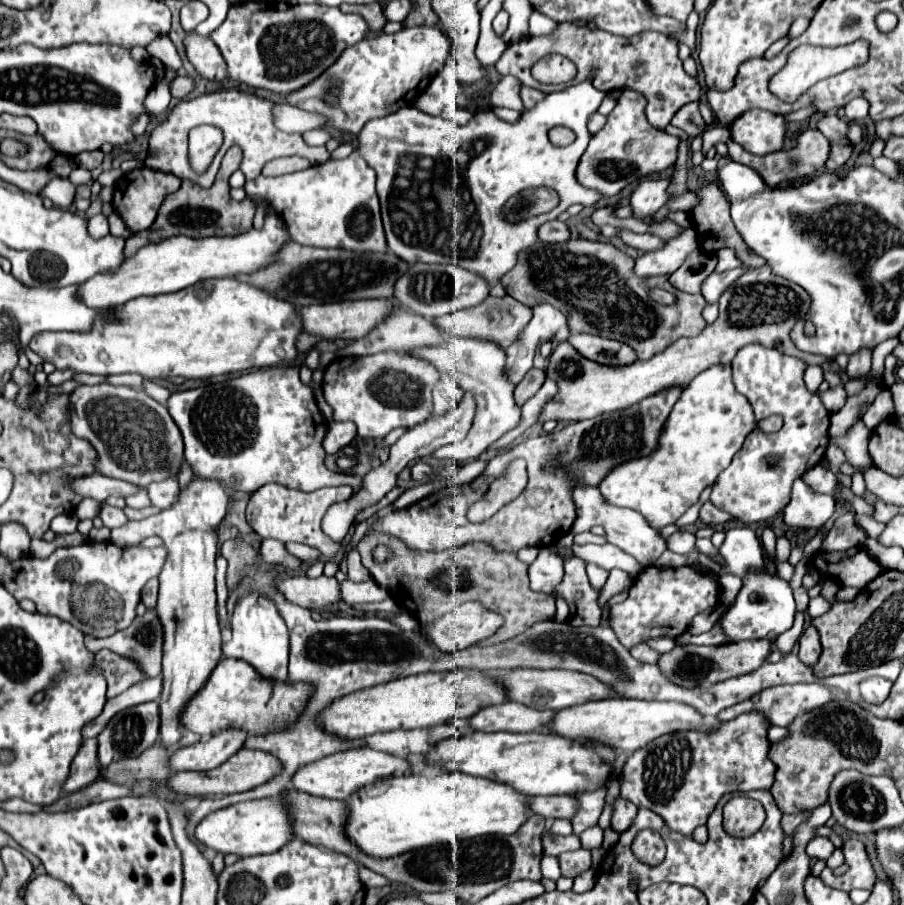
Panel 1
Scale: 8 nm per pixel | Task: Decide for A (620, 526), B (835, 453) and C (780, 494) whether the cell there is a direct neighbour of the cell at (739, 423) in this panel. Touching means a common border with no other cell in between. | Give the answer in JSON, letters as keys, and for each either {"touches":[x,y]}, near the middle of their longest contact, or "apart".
{"A":{"touches":[627,508]},"B":"apart","C":{"touches":[740,392]}}

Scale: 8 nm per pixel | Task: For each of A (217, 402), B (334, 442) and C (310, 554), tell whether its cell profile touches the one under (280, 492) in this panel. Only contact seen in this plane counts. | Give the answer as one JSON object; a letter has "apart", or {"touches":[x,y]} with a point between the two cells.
{"A":{"touches":[299,489]},"B":"apart","C":{"touches":[306,545]}}

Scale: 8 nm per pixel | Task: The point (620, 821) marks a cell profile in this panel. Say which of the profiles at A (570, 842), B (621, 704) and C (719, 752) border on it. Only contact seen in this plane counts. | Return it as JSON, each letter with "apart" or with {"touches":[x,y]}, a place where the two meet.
{"A":"apart","B":{"touches":[611,811]},"C":{"touches":[629,800]}}

